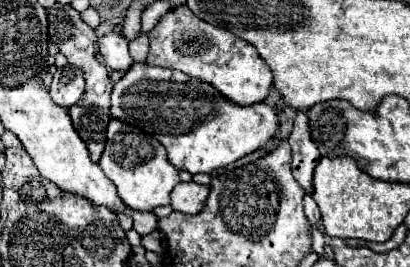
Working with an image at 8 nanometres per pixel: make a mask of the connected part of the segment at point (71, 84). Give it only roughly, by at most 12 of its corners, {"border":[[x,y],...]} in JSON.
{"border":[[66,64],[54,72],[50,98],[64,108],[84,94],[84,74]]}

